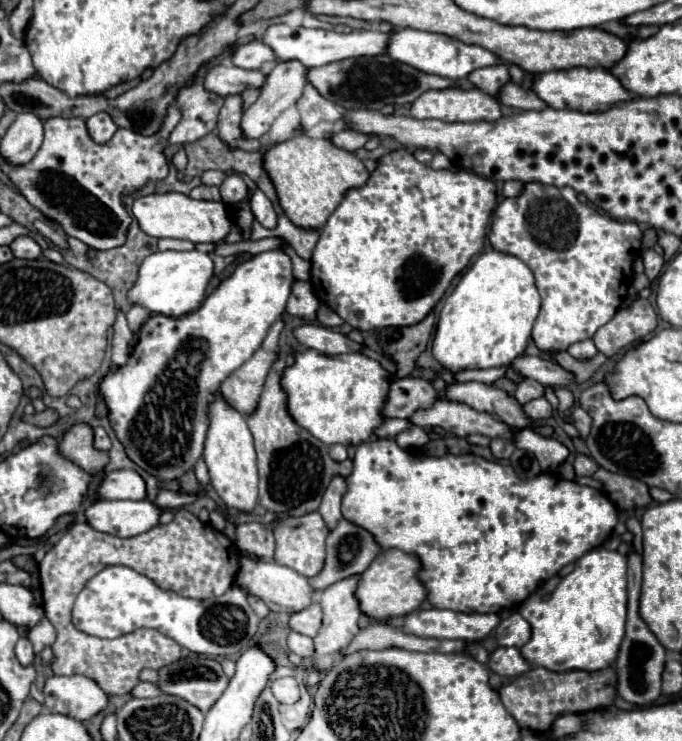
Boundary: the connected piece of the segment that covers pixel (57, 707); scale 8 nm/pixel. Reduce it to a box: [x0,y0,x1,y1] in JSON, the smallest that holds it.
[44,676,108,720]

